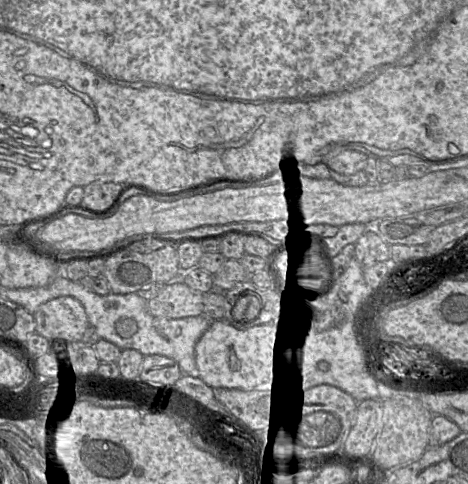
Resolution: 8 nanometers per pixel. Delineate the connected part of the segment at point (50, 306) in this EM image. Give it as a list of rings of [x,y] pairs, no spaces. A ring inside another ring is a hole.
[[[61,296],[41,304],[33,316],[35,332],[49,343],[79,345],[90,325],[84,307],[71,296]]]

